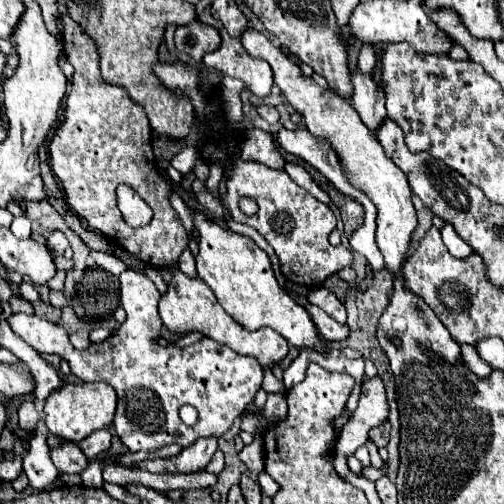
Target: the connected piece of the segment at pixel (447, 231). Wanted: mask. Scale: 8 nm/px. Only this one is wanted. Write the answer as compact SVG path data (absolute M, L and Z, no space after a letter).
M445 224L445 228L441 230L441 236L443 236L443 242L447 246L447 250L455 256L455 258L467 258L471 254L475 254L475 250L455 232L455 228L451 224Z

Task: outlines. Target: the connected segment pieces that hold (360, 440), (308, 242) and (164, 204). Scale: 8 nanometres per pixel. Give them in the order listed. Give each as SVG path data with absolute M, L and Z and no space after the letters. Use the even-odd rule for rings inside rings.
M379 376L367 378L361 386L359 394L359 406L349 418L349 422L341 428L341 434L337 438L335 446L335 470L337 474L347 480L349 484L357 482L357 474L351 472L347 466L347 458L367 442L367 432L373 426L379 426L387 420L387 400L385 400L385 388Z
M229 154L225 158L225 166L231 164L235 168L227 180L223 202L231 210L233 220L253 226L273 246L287 280L303 286L321 286L331 274L353 264L353 252L349 248L341 244L333 246L329 242L329 232L335 228L335 214L327 204L297 186L285 170L273 170L259 162L243 162L237 154ZM245 196L253 198L259 206L253 216L243 214L239 208L239 200Z
M65 20L63 46L75 74L73 88L65 100L63 124L49 142L49 164L61 182L69 208L91 228L109 236L115 244L145 264L153 268L177 264L181 252L187 248L187 232L177 212L169 206L171 186L155 170L147 114L137 102L131 100L125 88L109 84L101 78L99 48L73 20ZM121 182L129 184L151 206L151 224L143 228L131 228L125 224L115 204L115 188Z

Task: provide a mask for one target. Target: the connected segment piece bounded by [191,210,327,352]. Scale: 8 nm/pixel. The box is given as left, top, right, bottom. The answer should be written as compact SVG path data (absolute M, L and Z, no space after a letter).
M191 210L191 216L199 232L199 254L195 256L197 276L207 282L225 312L247 330L259 330L263 326L269 326L297 348L327 352L319 334L315 332L315 324L311 324L311 316L307 316L307 310L293 302L289 294L277 284L269 256L251 238L221 228L203 212Z

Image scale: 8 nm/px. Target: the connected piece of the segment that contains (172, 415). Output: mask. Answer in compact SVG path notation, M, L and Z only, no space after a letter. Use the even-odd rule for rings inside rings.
M125 270L119 276L121 282L121 306L127 312L127 320L107 340L89 344L85 350L75 350L69 344L67 332L43 318L13 314L7 318L11 330L23 340L31 340L33 348L43 354L59 354L71 366L71 372L83 382L103 380L117 392L119 404L115 414L115 432L129 452L151 452L167 444L189 446L197 438L225 434L237 416L253 402L263 382L263 368L253 356L239 356L223 344L215 344L211 338L203 338L189 348L161 346L155 338L163 328L157 312L161 294L155 284L135 270ZM181 406L193 406L199 418L193 426L183 424L179 418Z

